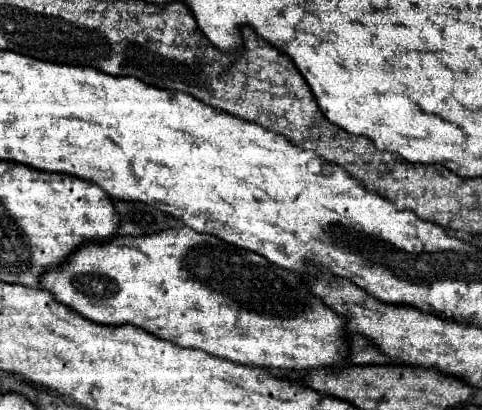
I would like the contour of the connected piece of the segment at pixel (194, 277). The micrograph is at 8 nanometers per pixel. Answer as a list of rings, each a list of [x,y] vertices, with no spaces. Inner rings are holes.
[[[170,228],[148,236],[112,236],[104,242],[86,242],[60,268],[48,268],[38,278],[38,284],[86,320],[108,326],[134,324],[176,346],[204,350],[236,364],[314,370],[320,366],[342,366],[346,356],[346,344],[342,342],[342,334],[346,332],[344,318],[308,294],[296,272],[192,228]]]

